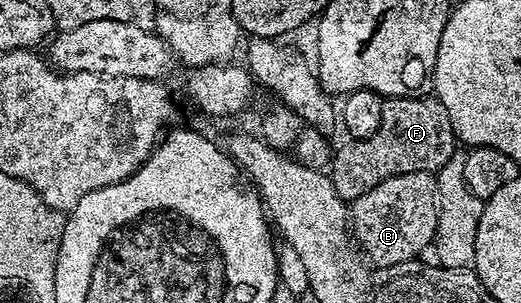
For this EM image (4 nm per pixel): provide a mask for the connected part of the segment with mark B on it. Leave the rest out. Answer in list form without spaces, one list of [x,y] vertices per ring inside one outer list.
[[[408,172],[387,178],[355,198],[347,208],[351,236],[377,268],[393,268],[413,260],[433,243],[437,232],[437,182],[430,173]]]

